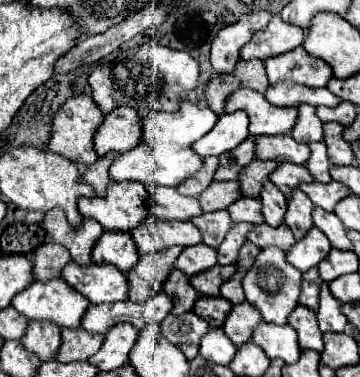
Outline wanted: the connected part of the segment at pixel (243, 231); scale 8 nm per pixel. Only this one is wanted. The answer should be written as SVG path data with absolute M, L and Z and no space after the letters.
M238 222L228 230L228 234L226 234L224 242L222 242L222 252L218 250L218 262L220 264L234 264L236 262L238 250L246 242L246 234L248 234L250 228L252 228L252 224Z

